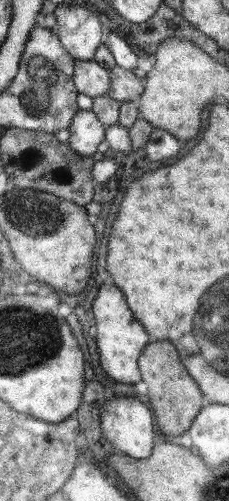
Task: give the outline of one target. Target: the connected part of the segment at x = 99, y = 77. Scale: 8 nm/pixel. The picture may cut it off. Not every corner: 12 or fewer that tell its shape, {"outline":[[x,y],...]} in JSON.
{"outline":[[93,59],[74,60],[73,84],[90,98],[104,95],[108,71]]}

